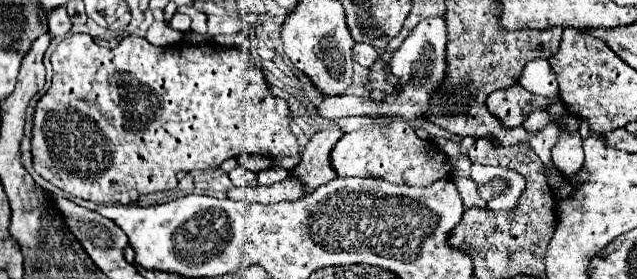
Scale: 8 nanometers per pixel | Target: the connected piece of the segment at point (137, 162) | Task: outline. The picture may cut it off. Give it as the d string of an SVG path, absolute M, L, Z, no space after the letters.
M82 32L70 34L68 38L64 38L57 45L50 58L54 72L52 84L42 94L42 98L38 100L38 104L34 108L32 138L30 138L30 152L32 152L34 170L44 180L52 182L54 186L58 186L60 190L64 190L70 196L84 198L84 200L90 200L90 202L102 204L102 206L112 206L112 204L130 204L130 202L138 200L138 196L142 196L142 194L174 188L176 172L218 168L224 160L238 158L242 154L258 154L258 156L266 156L266 158L296 156L298 154L300 146L298 146L298 138L290 130L292 112L290 112L288 102L270 92L270 86L266 84L262 70L258 70L250 62L246 52L242 52L240 48L226 48L226 46L218 46L218 44L202 44L198 48L198 46L190 46L186 42L178 42L172 46L160 48L160 46L152 46L144 38L128 36L128 38L122 38L114 50L110 50L110 48L98 46L88 34L82 34Z

